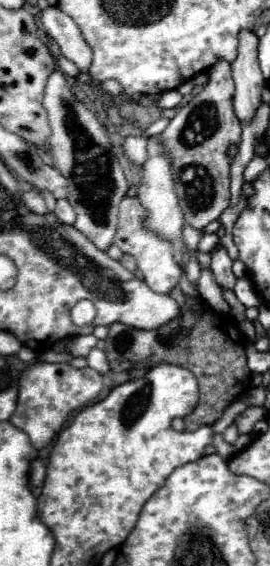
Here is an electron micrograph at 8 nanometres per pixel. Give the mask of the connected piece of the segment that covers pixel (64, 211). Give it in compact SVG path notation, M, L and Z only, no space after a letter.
M65 198L57 200L57 206L55 206L53 214L55 214L63 224L73 224L73 222L75 222L75 210L73 210L73 206L71 206Z

